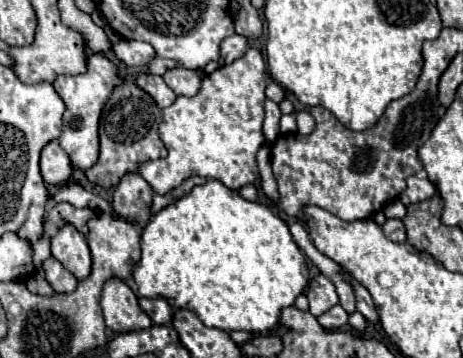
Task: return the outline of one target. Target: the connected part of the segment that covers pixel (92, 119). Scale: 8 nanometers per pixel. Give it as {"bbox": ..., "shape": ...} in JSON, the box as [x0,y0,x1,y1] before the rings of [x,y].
{"bbox":[53,53,125,171],"shape":[[[93,53],[93,55],[89,57],[89,61],[87,61],[87,71],[85,71],[83,75],[61,75],[61,77],[57,77],[57,79],[53,81],[53,87],[57,89],[59,97],[65,101],[65,107],[67,107],[67,111],[65,111],[65,115],[63,115],[63,133],[61,133],[61,137],[59,137],[59,143],[61,143],[61,147],[65,149],[65,153],[71,157],[73,167],[85,171],[85,169],[89,169],[89,167],[93,167],[93,165],[97,163],[97,157],[99,157],[99,119],[101,119],[101,109],[103,109],[105,101],[111,97],[111,91],[113,91],[117,85],[121,85],[123,81],[125,81],[125,79],[121,77],[119,67],[117,67],[111,59],[107,59],[103,53]]]}

